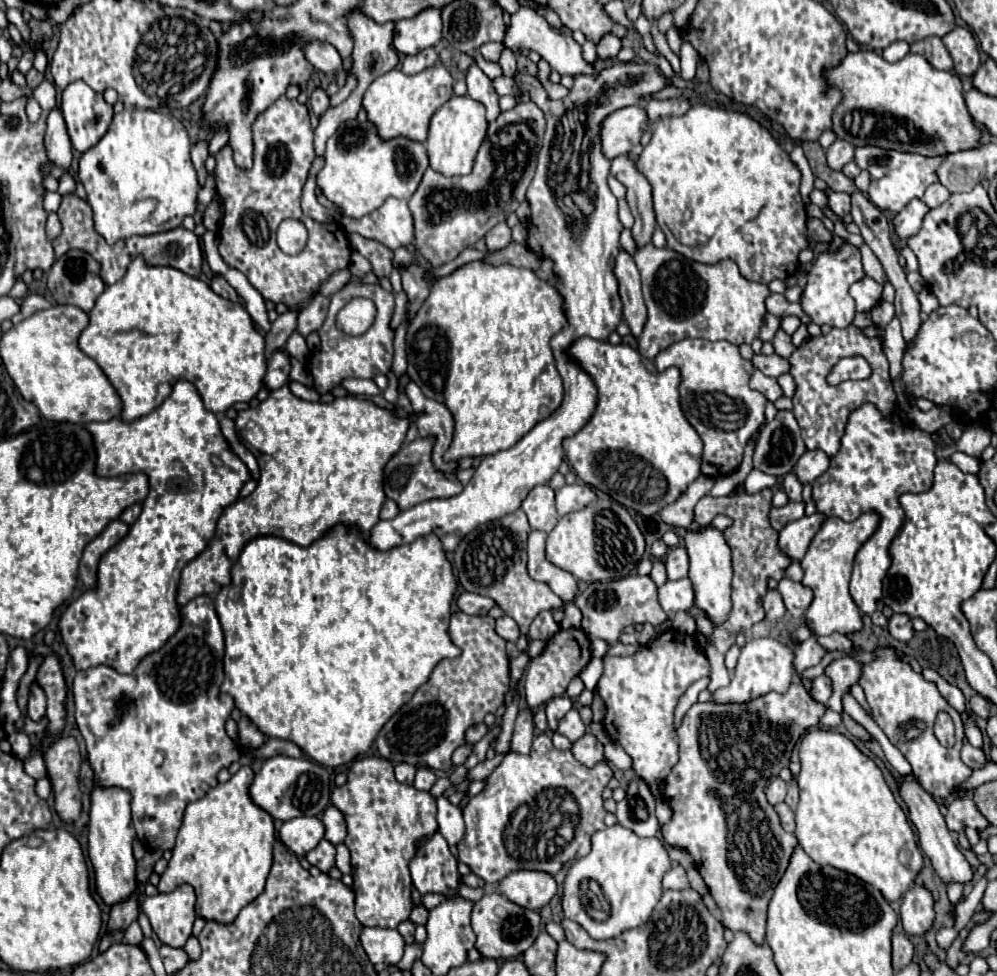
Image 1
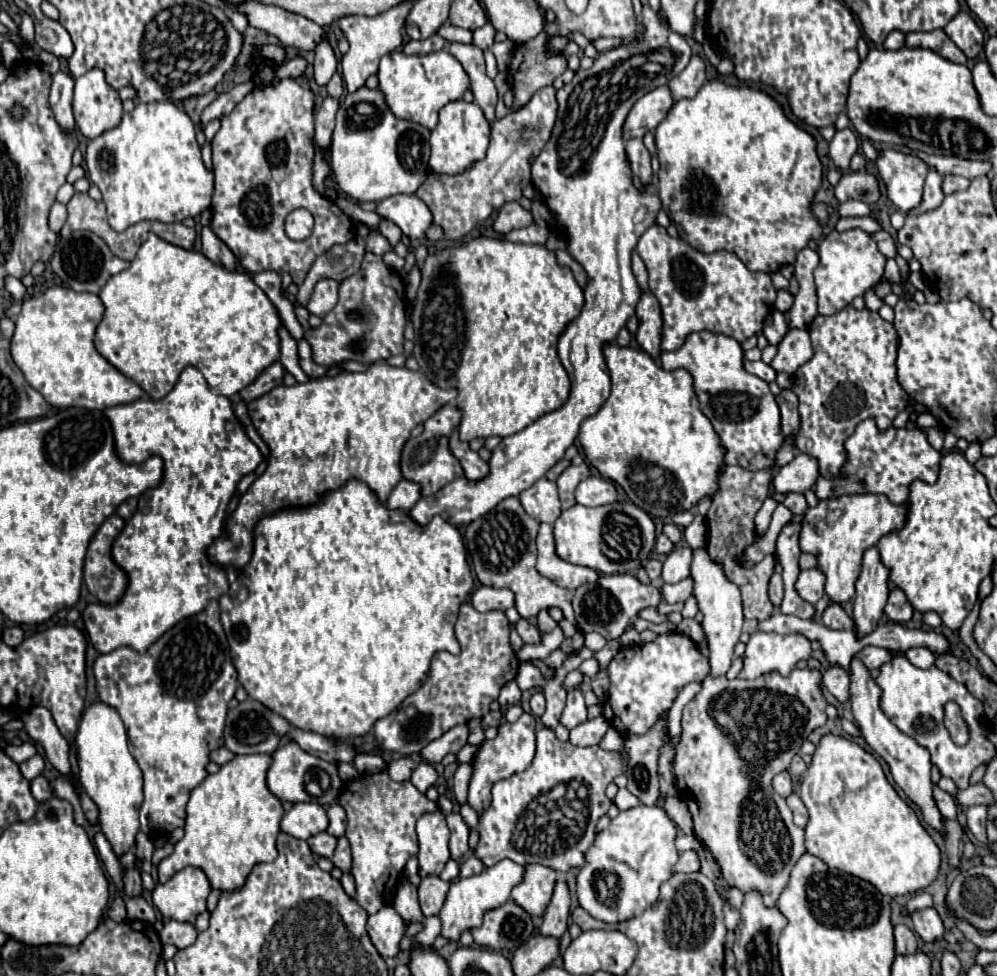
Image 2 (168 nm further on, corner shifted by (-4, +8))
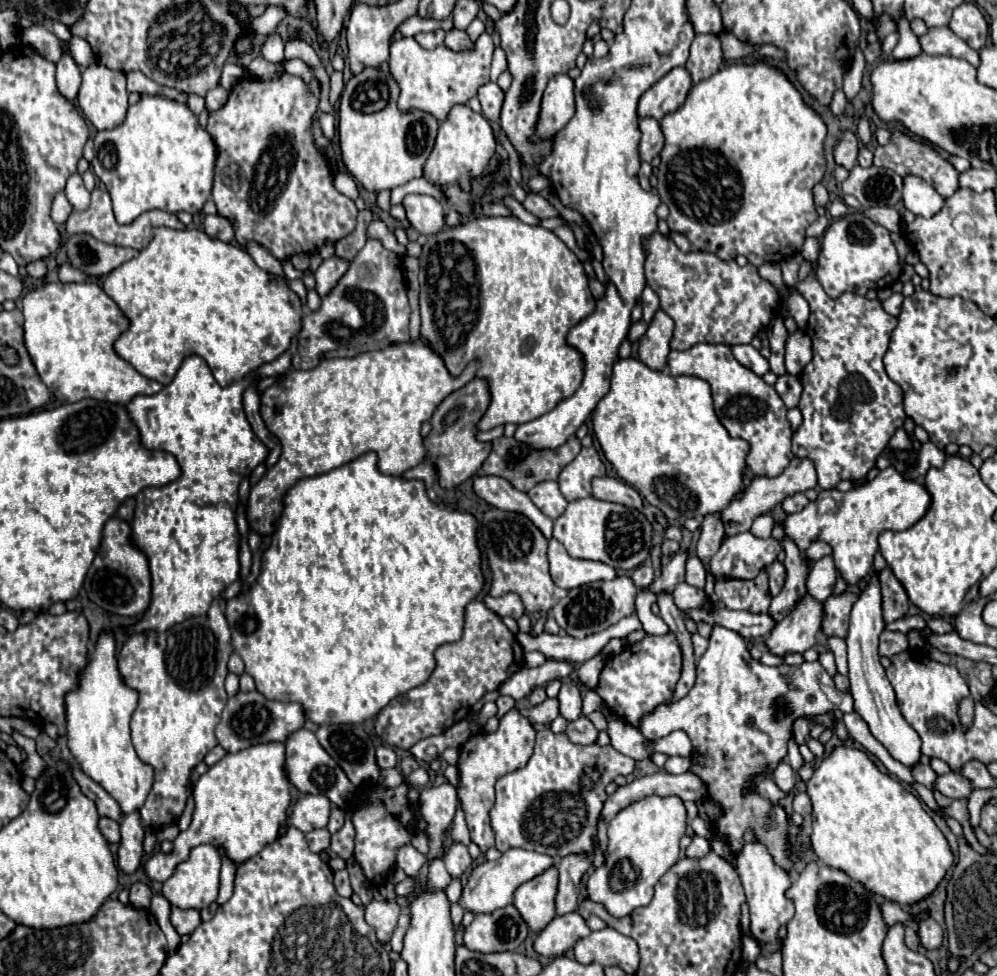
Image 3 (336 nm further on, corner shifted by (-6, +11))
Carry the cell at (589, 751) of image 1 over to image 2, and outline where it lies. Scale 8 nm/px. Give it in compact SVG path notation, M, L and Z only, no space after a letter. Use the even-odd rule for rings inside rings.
M596 717L592 721L584 721L578 727L574 727L570 731L570 743L572 745L580 745L580 747L590 747L590 745L598 745L600 739L604 737L604 733L608 731L608 723L604 717Z

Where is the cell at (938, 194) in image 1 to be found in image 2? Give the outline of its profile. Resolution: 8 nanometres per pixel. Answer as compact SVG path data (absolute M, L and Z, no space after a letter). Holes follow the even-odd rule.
M946 175L946 177L944 177L944 183L942 183L942 189L944 189L946 195L950 195L950 193L956 193L956 191L968 189L968 185L970 185L970 179L966 179L966 177Z

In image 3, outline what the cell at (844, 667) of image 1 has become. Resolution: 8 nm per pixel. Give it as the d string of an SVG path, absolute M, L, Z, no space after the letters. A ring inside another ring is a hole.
M884 630L884 632L880 634L880 656L892 658L892 656L904 652L906 648L908 648L908 638L906 638L902 632Z

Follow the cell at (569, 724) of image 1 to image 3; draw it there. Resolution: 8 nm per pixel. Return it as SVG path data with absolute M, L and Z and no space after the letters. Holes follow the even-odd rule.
M564 682L558 694L560 700L560 714L572 722L582 716L582 694L574 682Z

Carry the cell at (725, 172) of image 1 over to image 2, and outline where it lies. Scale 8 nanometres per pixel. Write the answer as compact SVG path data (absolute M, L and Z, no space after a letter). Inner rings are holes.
M718 79L708 81L706 85L702 85L702 89L696 93L696 97L692 99L680 99L674 103L674 107L670 109L670 113L666 115L666 119L658 125L656 129L656 149L658 149L658 161L660 161L660 173L658 173L658 195L662 199L662 209L666 211L666 215L670 217L670 221L680 227L682 237L686 235L686 241L702 251L702 253L714 253L714 251L732 251L750 271L764 271L764 273L774 273L776 269L780 269L782 265L790 265L794 263L796 255L800 249L804 249L808 245L810 239L818 241L822 235L822 227L818 223L818 219L814 217L810 203L816 195L816 191L822 185L822 163L818 159L816 153L816 139L806 133L802 127L798 127L796 123L792 123L784 109L764 91L756 89L756 87L748 87L748 85L726 85Z

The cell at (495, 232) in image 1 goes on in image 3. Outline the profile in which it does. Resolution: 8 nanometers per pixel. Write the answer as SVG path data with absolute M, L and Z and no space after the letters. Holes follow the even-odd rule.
M528 194L526 196L526 200L522 202L522 206L530 212L530 214L534 214L536 218L554 218L554 216L558 216L558 212L556 212L556 208L546 200L546 198L542 198L542 196L538 196L538 194Z

